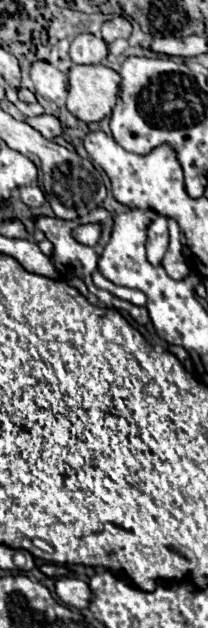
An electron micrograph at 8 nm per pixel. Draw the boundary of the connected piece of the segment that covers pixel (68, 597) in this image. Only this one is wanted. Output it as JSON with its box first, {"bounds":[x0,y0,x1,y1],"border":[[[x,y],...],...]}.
{"bounds":[56,578,92,610],"border":[[[60,578],[60,580],[56,580],[56,594],[64,604],[74,606],[78,610],[88,608],[90,602],[92,602],[90,586],[84,580],[78,580],[78,578]]]}

